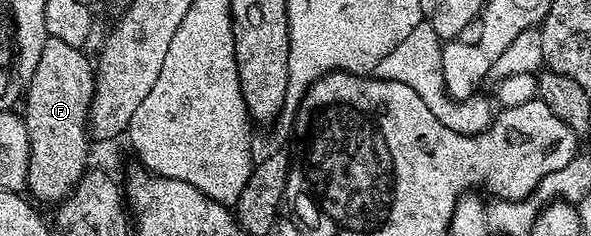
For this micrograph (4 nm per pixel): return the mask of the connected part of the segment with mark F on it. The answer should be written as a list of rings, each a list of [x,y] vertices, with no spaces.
[[[50,37],[47,44],[43,44],[43,53],[35,67],[35,76],[31,76],[31,84],[23,90],[23,117],[29,141],[27,190],[38,203],[61,203],[73,191],[75,184],[79,184],[90,165],[91,135],[88,124],[95,66],[85,52],[84,49]]]

